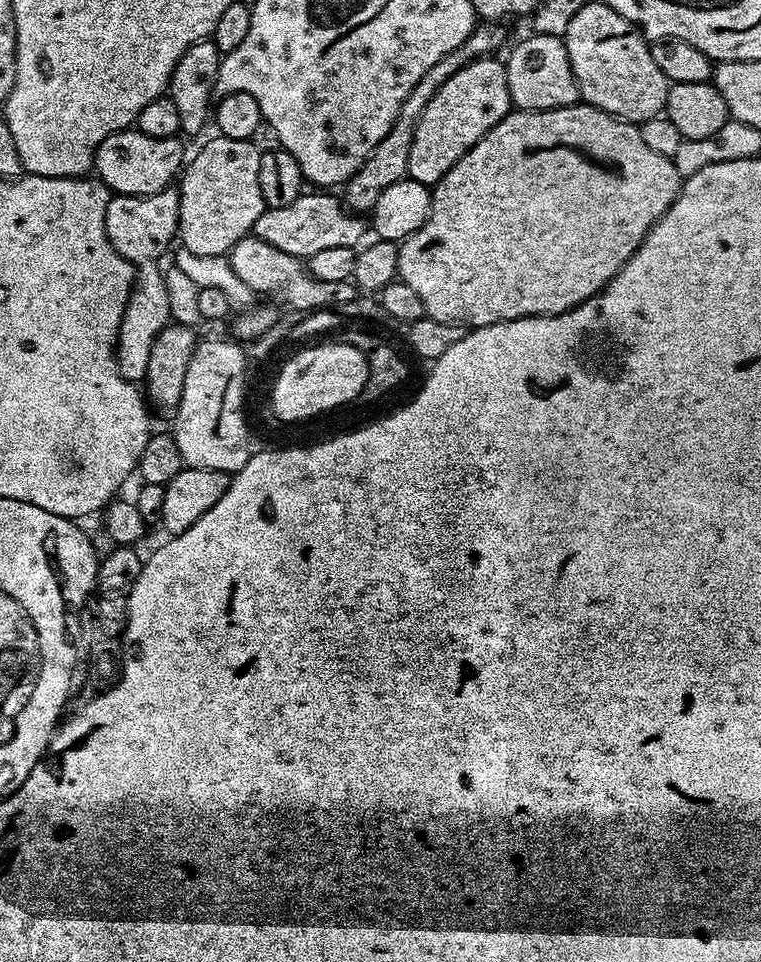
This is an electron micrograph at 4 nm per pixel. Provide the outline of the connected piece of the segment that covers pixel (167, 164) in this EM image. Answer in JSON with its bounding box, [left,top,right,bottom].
[94,130,186,196]

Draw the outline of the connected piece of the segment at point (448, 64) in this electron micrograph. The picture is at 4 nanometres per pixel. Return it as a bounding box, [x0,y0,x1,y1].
[342,22,504,214]

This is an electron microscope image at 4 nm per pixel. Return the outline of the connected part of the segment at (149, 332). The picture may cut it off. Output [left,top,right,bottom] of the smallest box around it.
[116,260,171,382]

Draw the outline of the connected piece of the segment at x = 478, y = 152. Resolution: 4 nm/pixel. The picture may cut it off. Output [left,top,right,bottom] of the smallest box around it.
[398,102,682,329]

